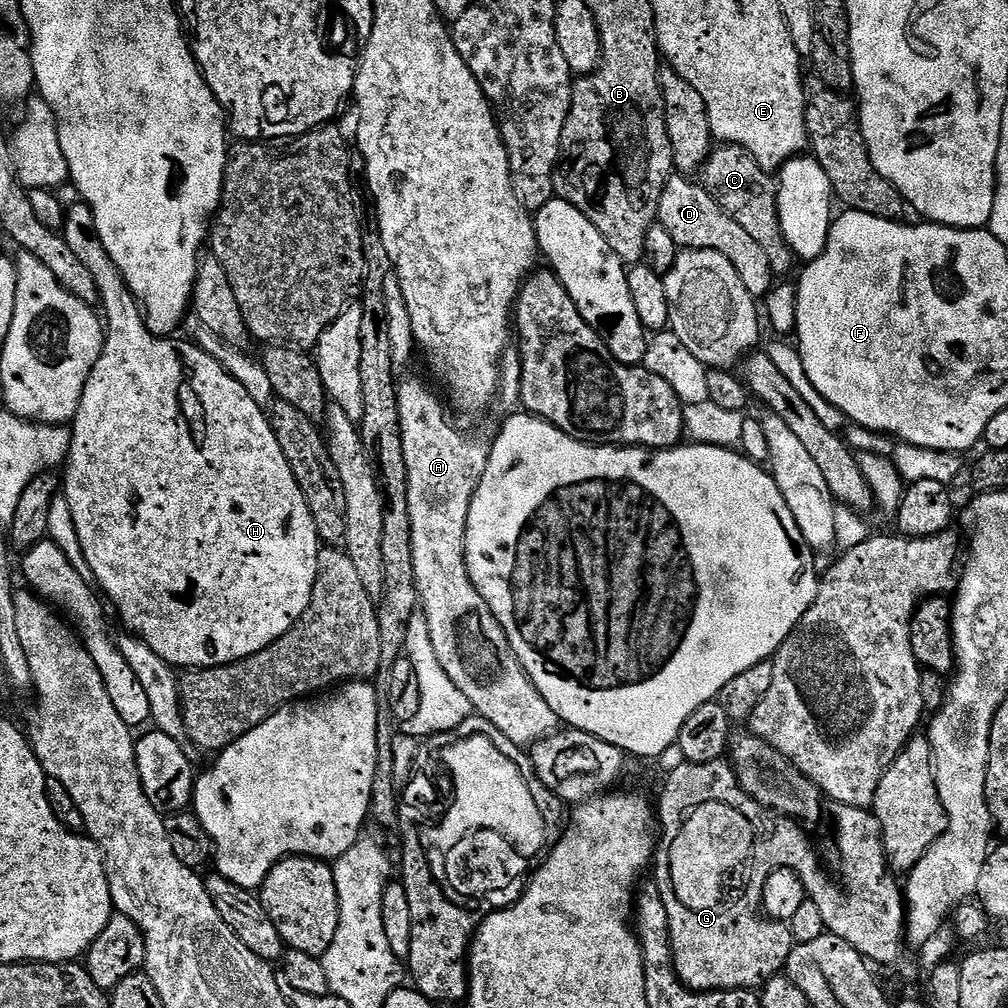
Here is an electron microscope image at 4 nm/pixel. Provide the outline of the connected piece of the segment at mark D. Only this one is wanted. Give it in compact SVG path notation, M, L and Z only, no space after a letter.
M674 174L664 183L658 223L670 230L670 238L674 238L677 249L714 250L730 258L734 270L738 270L738 278L742 278L742 286L750 290L753 298L764 298L774 287L774 273L762 246L758 246L758 242L754 242L754 238L750 238L718 202L714 202L703 183L693 180L684 174Z

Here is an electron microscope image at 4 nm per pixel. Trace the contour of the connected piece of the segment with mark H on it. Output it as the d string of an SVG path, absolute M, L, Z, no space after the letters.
M83 202L75 203L67 205L62 235L66 246L74 250L82 266L94 274L100 295L98 308L106 321L102 354L98 362L94 362L94 370L90 370L76 417L70 422L72 441L62 468L62 500L70 506L76 531L75 543L80 543L80 552L92 571L91 579L96 584L100 583L99 591L104 596L108 595L113 606L120 611L120 620L128 627L125 629L146 642L146 646L150 646L150 650L154 650L154 654L158 654L158 658L162 658L173 669L217 668L250 658L250 654L258 654L258 650L266 650L266 646L282 638L282 634L286 634L286 630L290 630L290 626L294 626L294 622L298 622L298 618L302 618L310 606L318 574L318 554L322 547L320 535L314 526L314 514L310 514L310 506L306 506L298 478L294 478L294 470L290 470L290 462L286 462L286 454L282 454L282 446L278 446L278 438L274 438L274 430L265 409L260 408L258 402L250 398L250 394L246 394L235 378L226 374L224 367L213 356L203 352L199 344L165 338L148 329L148 321L138 303L137 293L129 288L122 278L122 270L118 270L114 258L106 254L102 238L98 238L92 208Z

